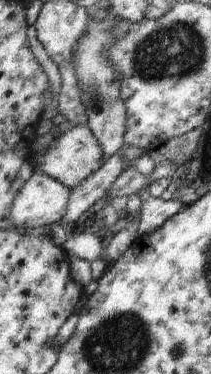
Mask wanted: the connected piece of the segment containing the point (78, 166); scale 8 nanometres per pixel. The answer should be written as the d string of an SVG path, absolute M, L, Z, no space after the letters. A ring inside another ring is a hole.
M86 125L71 126L66 133L61 134L60 137L57 136L57 139L47 146L47 153L38 171L60 181L72 190L101 169L101 159L103 159L103 151L92 131Z

